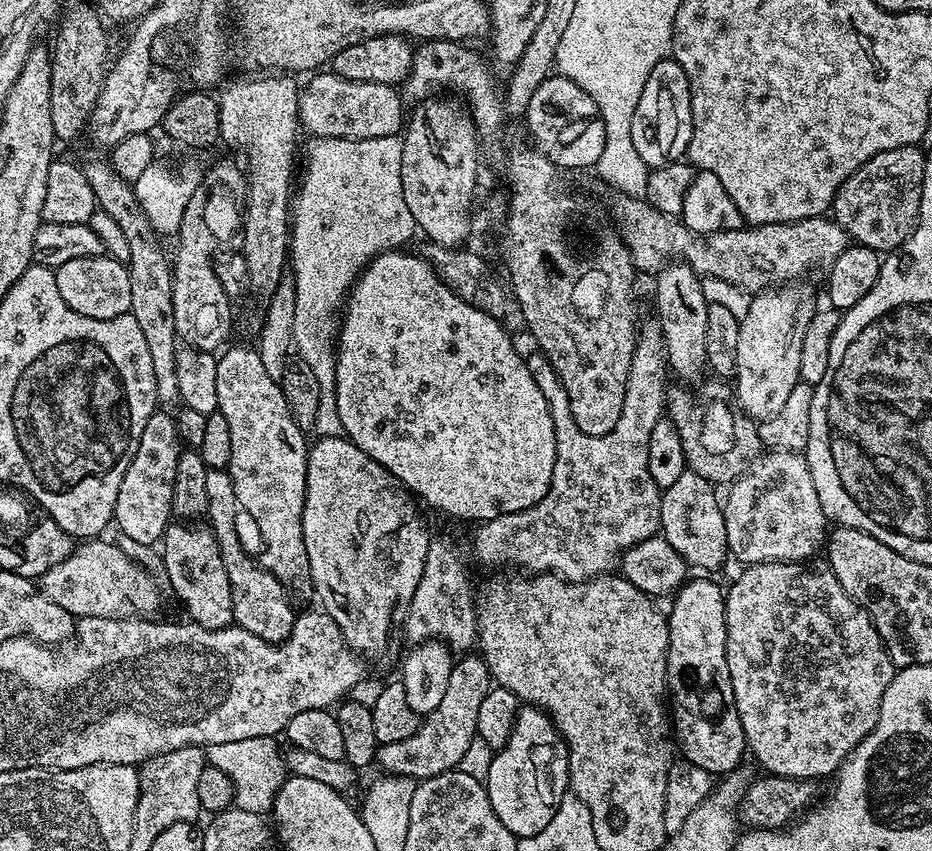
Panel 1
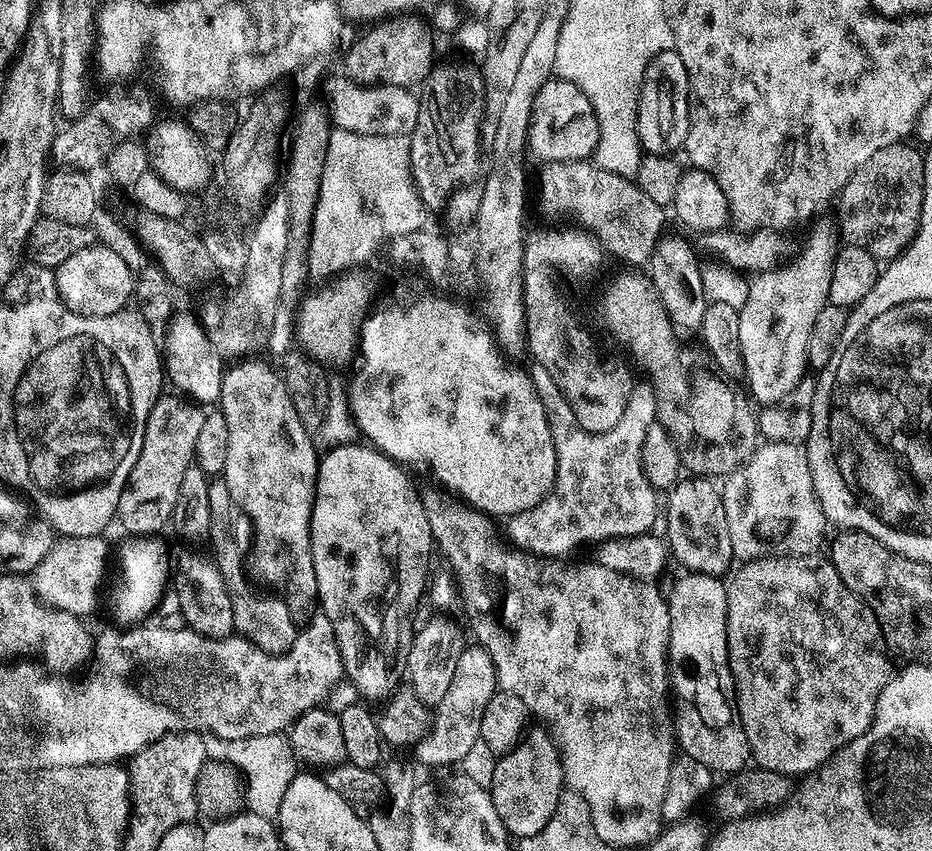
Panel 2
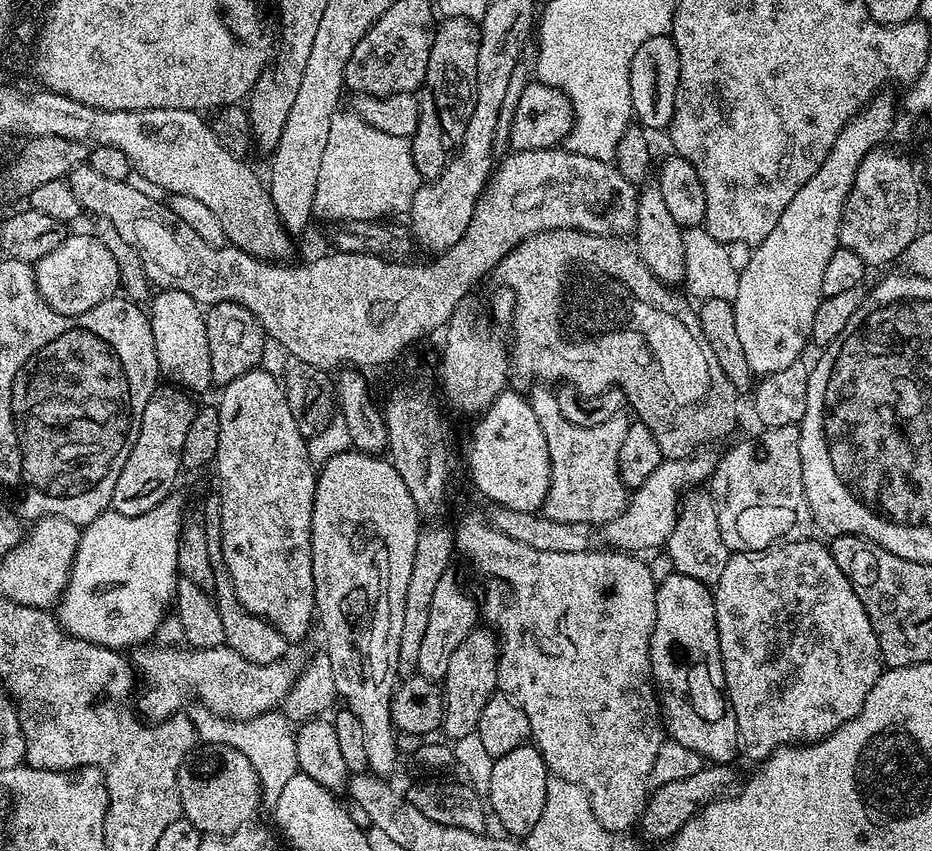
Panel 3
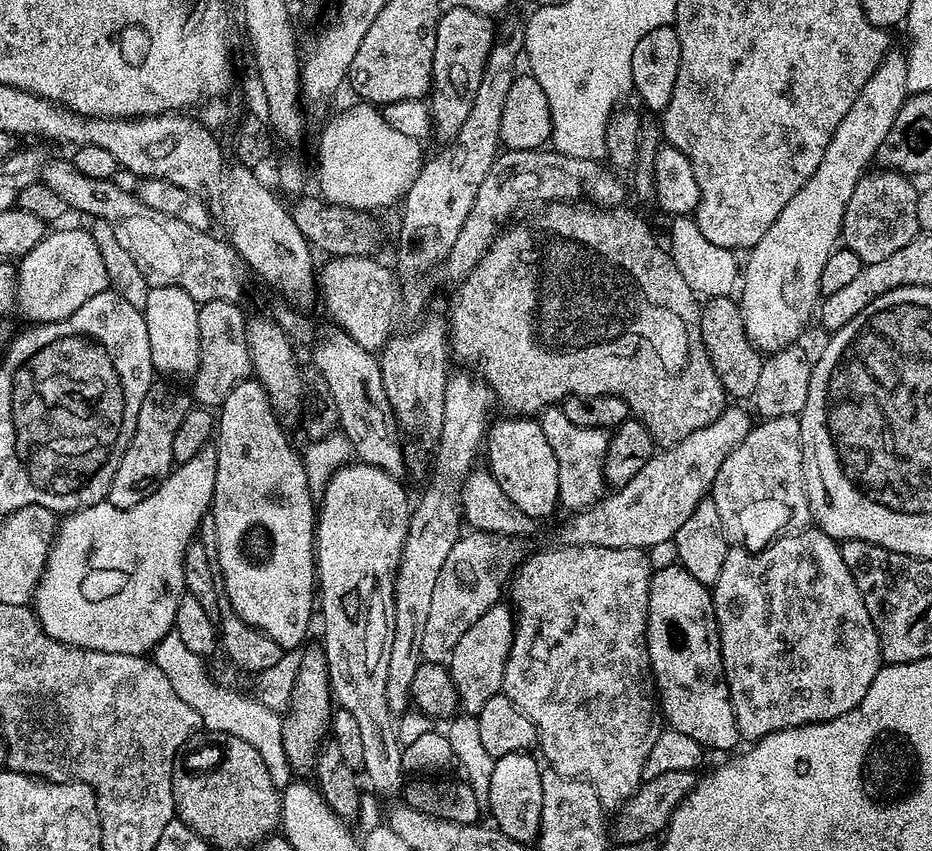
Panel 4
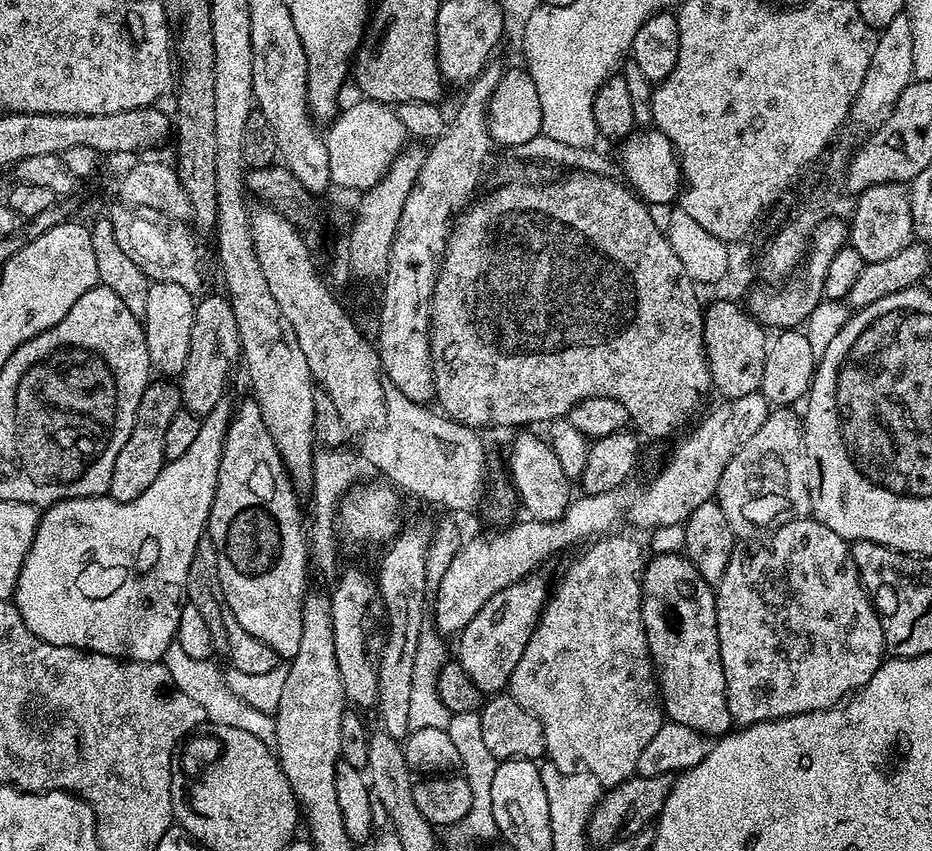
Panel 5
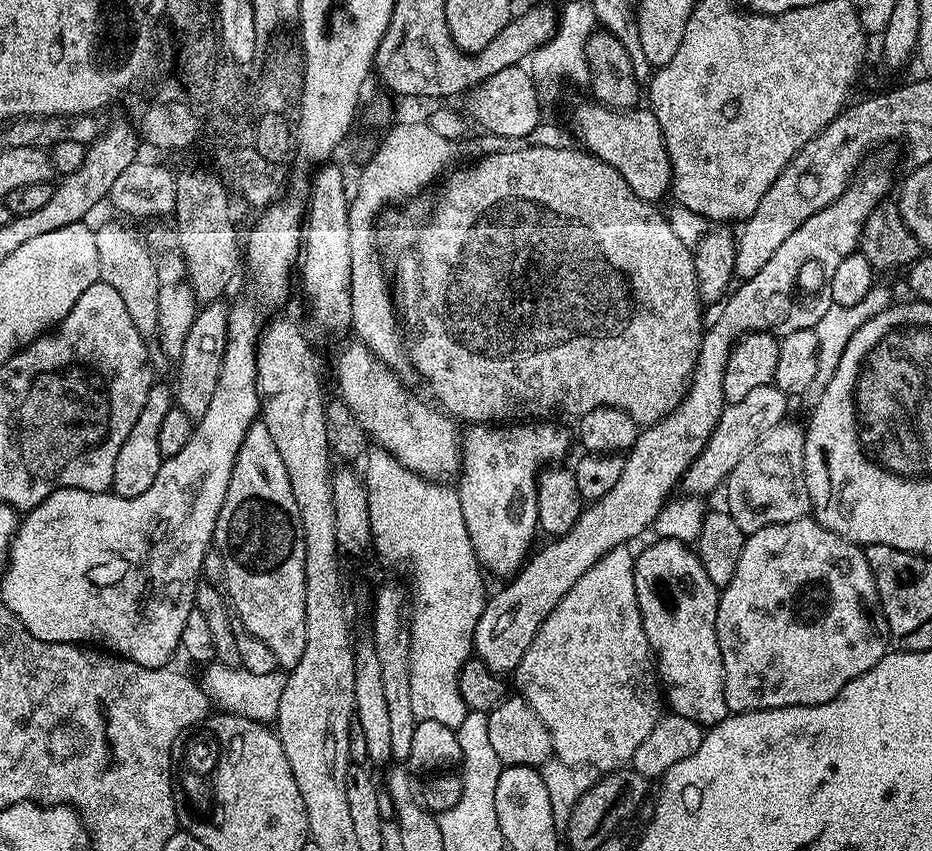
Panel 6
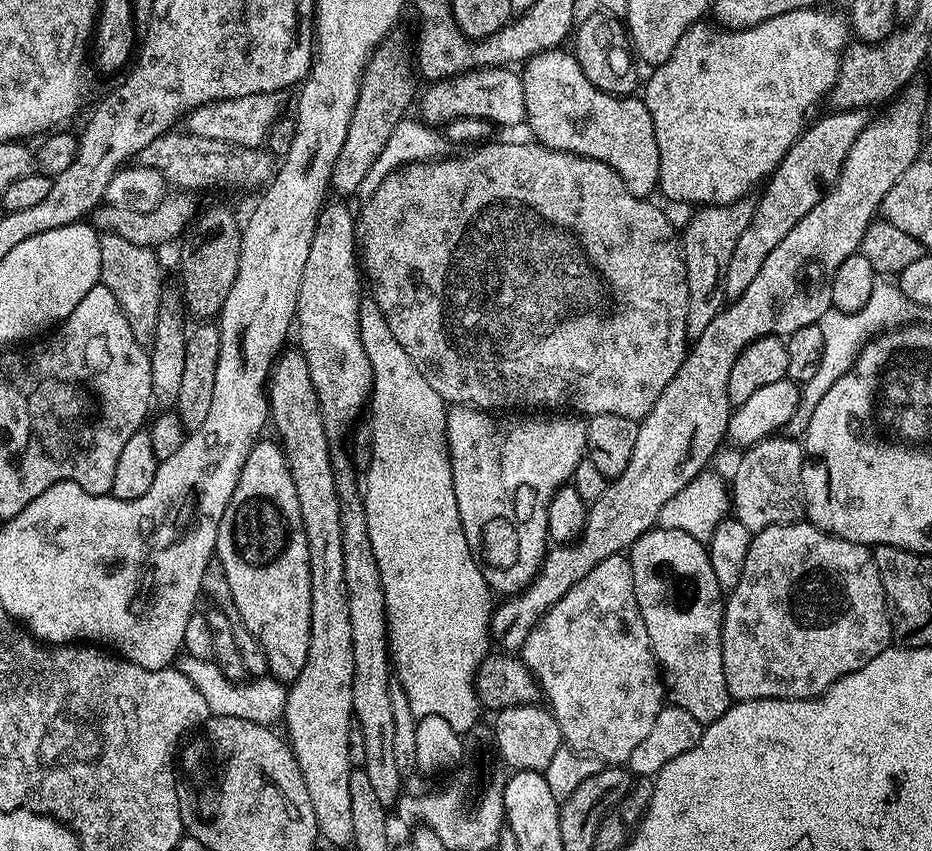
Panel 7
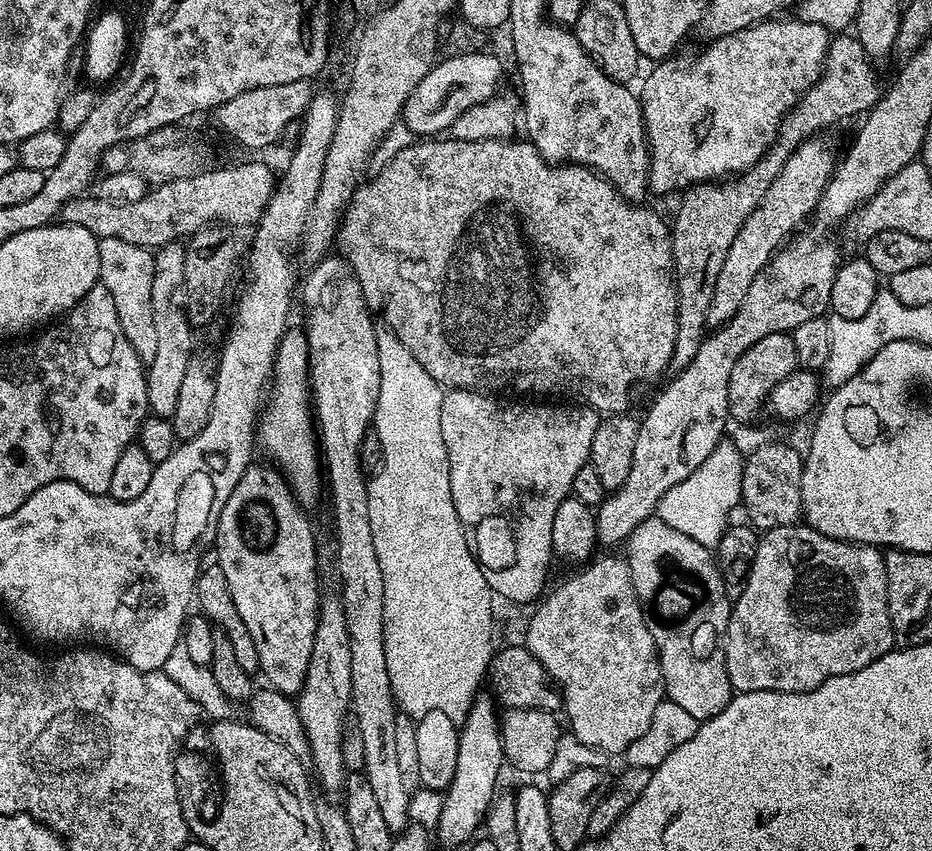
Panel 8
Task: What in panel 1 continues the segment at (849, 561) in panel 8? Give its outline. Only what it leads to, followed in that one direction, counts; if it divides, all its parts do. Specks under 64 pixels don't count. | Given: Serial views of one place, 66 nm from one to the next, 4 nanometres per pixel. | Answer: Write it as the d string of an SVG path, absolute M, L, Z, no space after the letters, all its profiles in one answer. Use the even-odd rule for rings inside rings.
M779 560L778 562L766 562L765 564L750 564L743 569L744 573L733 582L732 585L727 585L726 595L724 598L724 617L726 618L726 666L730 666L730 682L734 686L734 702L738 710L738 718L742 722L742 730L744 731L744 742L750 756L753 756L758 763L761 764L765 773L773 776L788 776L792 780L806 780L809 782L819 781L819 776L831 777L836 769L840 767L841 762L851 754L858 742L862 742L862 738L866 738L866 734L870 734L876 728L878 722L878 714L882 706L882 694L886 694L886 686L890 686L893 676L896 675L898 668L894 663L893 657L890 655L887 648L884 646L884 640L878 634L878 630L874 626L874 622L870 618L870 614L858 602L854 602L854 598L850 598L850 594L846 594L846 590L842 590L842 582L838 582L838 578L832 573L831 568L812 564L816 562L789 562Z

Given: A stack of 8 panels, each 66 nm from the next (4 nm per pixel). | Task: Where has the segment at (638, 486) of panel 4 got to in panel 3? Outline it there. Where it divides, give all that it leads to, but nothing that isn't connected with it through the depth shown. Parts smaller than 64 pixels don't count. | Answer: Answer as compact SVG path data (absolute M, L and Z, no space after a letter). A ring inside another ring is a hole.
M701 450L693 452L684 460L661 459L658 470L646 478L640 487L631 493L628 507L618 518L603 525L602 540L611 549L627 552L629 554L643 553L643 548L656 548L667 545L670 534L674 530L676 515L680 513L681 499L689 486L700 486L700 484L711 477L716 468L717 453L708 452L712 450Z

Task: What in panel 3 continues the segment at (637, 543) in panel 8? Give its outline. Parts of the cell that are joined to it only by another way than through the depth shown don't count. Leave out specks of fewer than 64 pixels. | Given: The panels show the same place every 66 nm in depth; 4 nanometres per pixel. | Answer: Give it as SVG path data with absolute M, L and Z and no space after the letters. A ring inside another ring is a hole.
M678 571L671 572L667 578L659 581L656 585L656 621L648 641L652 679L658 689L660 710L667 735L682 742L682 746L690 746L690 750L704 757L705 761L731 765L742 745L724 681L713 589L694 578L686 578L686 574Z

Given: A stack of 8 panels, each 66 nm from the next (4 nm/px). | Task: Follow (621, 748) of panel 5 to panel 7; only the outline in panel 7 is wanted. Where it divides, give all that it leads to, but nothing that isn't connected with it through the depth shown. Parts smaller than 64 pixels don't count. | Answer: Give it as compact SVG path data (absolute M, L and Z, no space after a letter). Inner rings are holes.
M624 554L606 558L606 562L598 562L598 566L594 566L594 570L590 570L590 574L586 574L586 578L582 578L582 582L570 586L570 590L566 590L566 594L562 594L562 598L558 598L558 602L554 602L554 606L548 609L546 615L530 630L522 649L522 659L525 666L532 671L536 683L540 685L543 699L545 701L548 699L547 707L558 722L563 743L575 752L598 757L608 766L627 765L630 754L634 754L634 746L638 746L642 742L642 738L646 738L646 734L650 734L650 729L654 726L654 718L658 718L666 700L662 673L657 665L656 656L652 652L650 638L646 634L646 622L642 622L642 614L638 610L638 602L634 594L632 562Z

